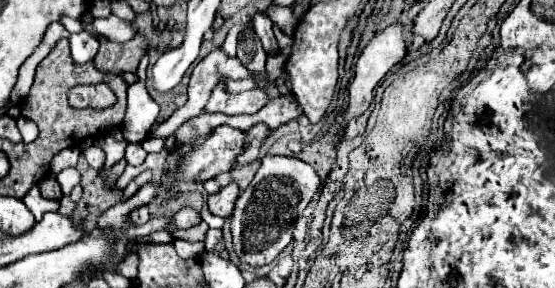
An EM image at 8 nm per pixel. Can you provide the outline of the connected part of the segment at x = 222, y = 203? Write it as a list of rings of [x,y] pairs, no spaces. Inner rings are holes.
[[[230,183],[224,189],[220,189],[218,193],[208,197],[208,211],[212,215],[220,215],[220,217],[228,217],[234,209],[234,203],[238,199],[238,185]]]

